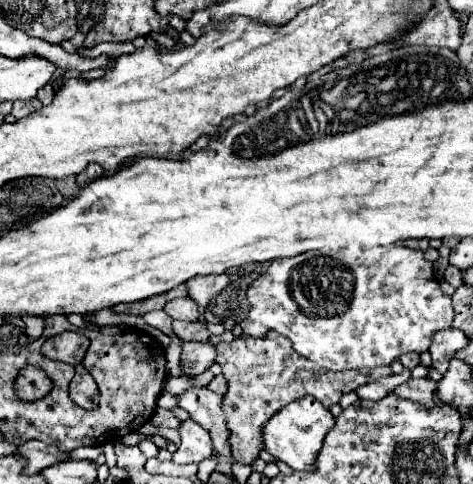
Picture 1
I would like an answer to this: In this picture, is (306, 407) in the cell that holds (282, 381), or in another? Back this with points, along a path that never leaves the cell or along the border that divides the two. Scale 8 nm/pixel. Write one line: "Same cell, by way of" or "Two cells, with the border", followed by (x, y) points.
Two cells, with the border (264, 449), (262, 431), (265, 424), (279, 410), (285, 408), (287, 404), (311, 395), (329, 409)

